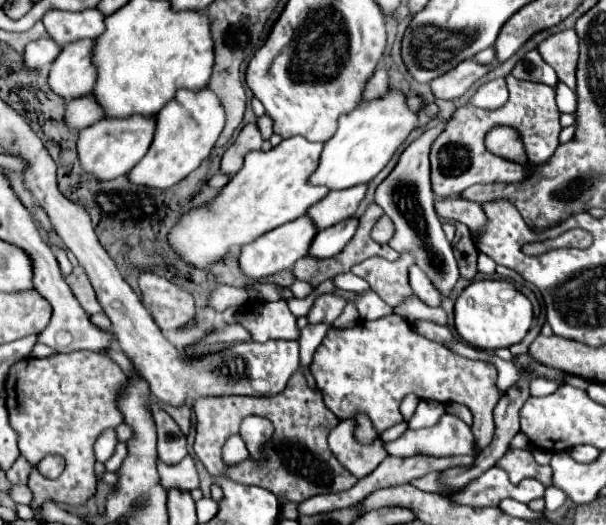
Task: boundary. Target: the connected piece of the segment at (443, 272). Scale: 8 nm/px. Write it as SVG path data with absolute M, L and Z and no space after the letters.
M445 121L425 131L417 141L413 141L405 149L397 167L377 187L375 201L377 205L383 207L385 215L389 215L395 225L395 235L389 241L389 247L393 247L397 253L411 253L415 257L415 265L423 269L425 275L431 279L431 283L439 289L439 293L447 297L459 279L459 269L451 251L451 243L445 239L445 233L441 229L441 221L435 217L433 193L429 181L429 149L431 149L431 141L435 141L435 137L441 133L443 123Z

